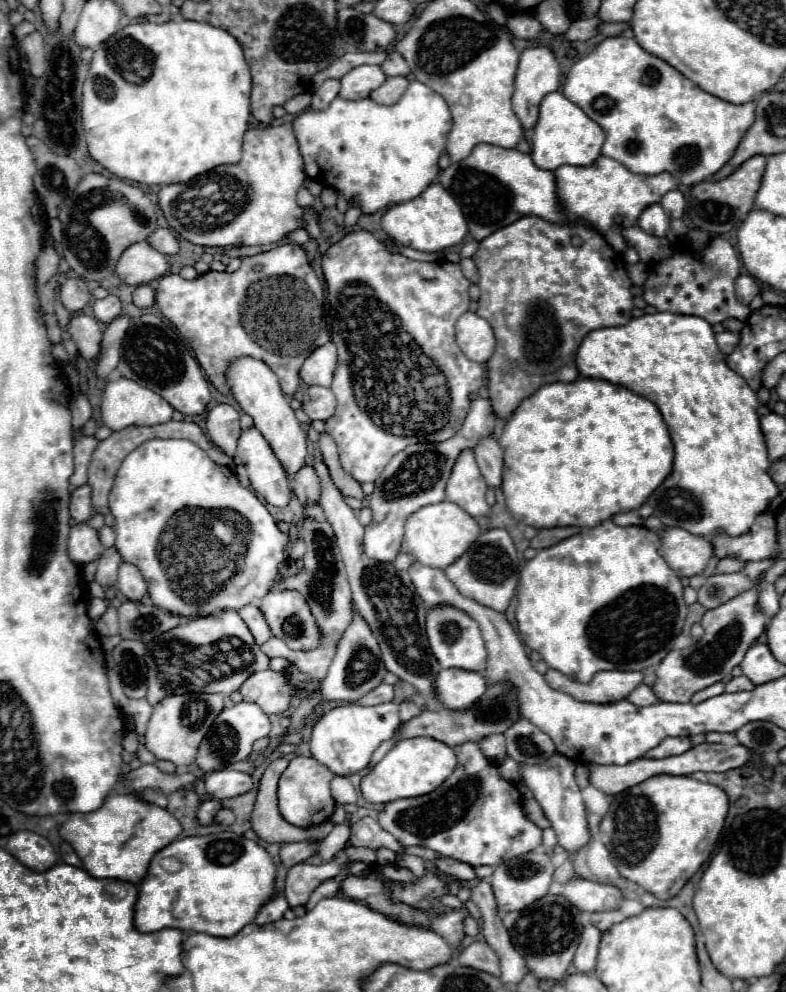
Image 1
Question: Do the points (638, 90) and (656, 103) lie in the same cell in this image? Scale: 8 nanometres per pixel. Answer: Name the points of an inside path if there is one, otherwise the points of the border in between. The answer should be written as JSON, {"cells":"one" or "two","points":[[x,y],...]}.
{"cells":"one","points":[[647,96]]}

